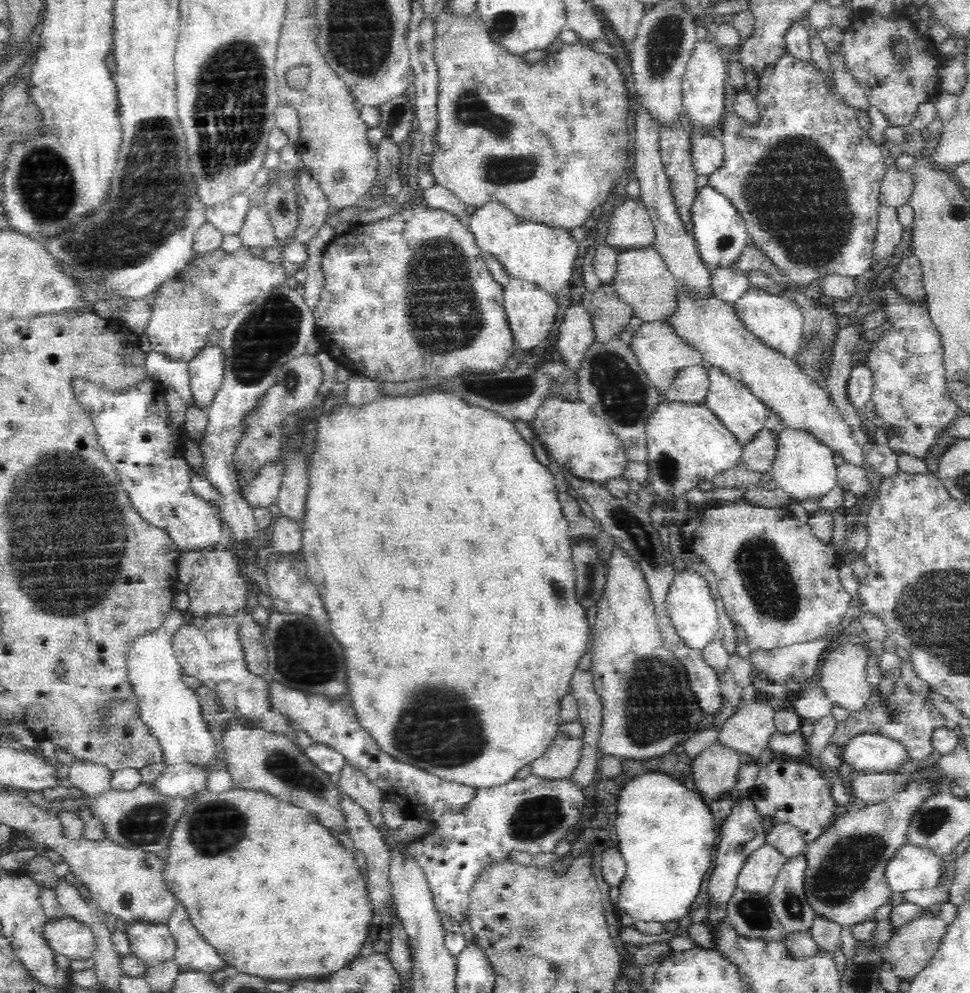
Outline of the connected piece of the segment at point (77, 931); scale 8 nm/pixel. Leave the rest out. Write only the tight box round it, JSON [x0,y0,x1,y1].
[45,917,96,960]

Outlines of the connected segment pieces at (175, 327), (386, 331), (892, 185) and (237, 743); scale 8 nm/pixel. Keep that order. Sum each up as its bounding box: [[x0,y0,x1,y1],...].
[[146,244,286,362],[312,200,515,382],[878,164,912,208],[220,717,355,851]]

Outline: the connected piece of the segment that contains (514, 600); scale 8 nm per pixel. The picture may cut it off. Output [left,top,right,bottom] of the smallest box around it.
[301,386,590,789]

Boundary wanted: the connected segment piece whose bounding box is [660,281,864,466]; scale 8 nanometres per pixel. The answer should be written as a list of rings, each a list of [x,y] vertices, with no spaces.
[[[676,281],[674,289],[676,300],[672,312],[660,318],[660,321],[666,321],[674,334],[689,347],[696,349],[703,360],[710,362],[712,367],[721,368],[726,374],[747,384],[762,402],[776,410],[786,427],[812,431],[824,445],[828,445],[833,452],[839,452],[845,461],[863,466],[862,450],[856,445],[840,414],[837,414],[836,407],[829,401],[826,388],[804,377],[791,358],[768,346],[750,332],[737,314],[735,303],[718,298],[711,286],[710,290],[701,294],[695,286]]]

